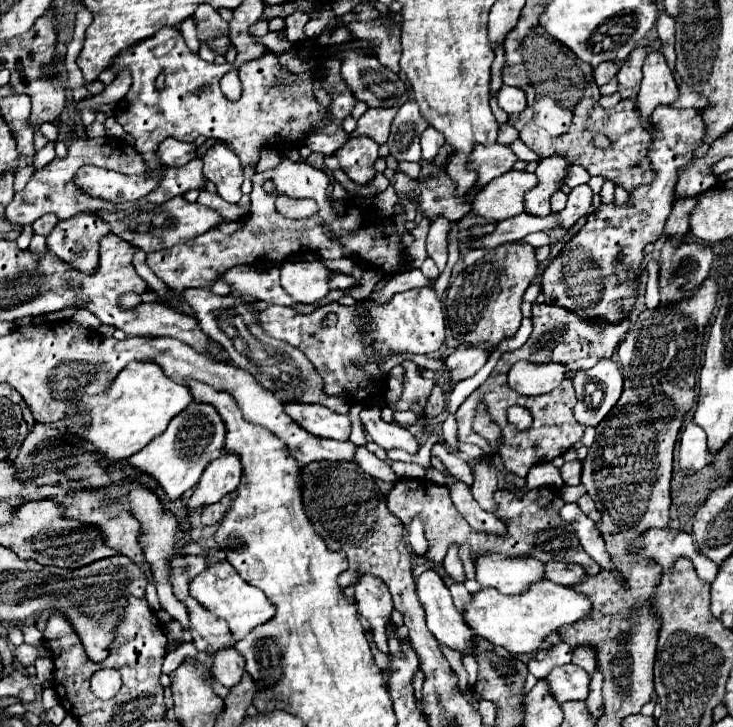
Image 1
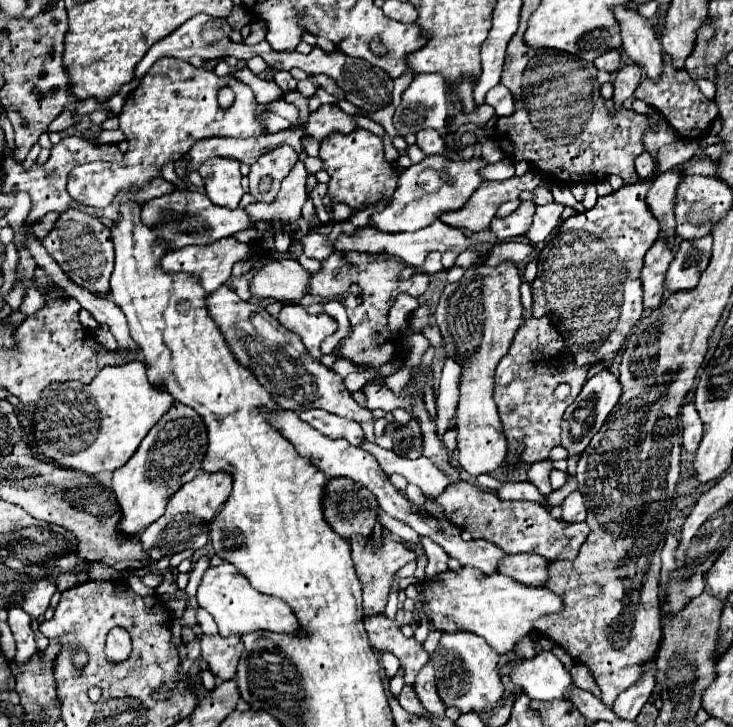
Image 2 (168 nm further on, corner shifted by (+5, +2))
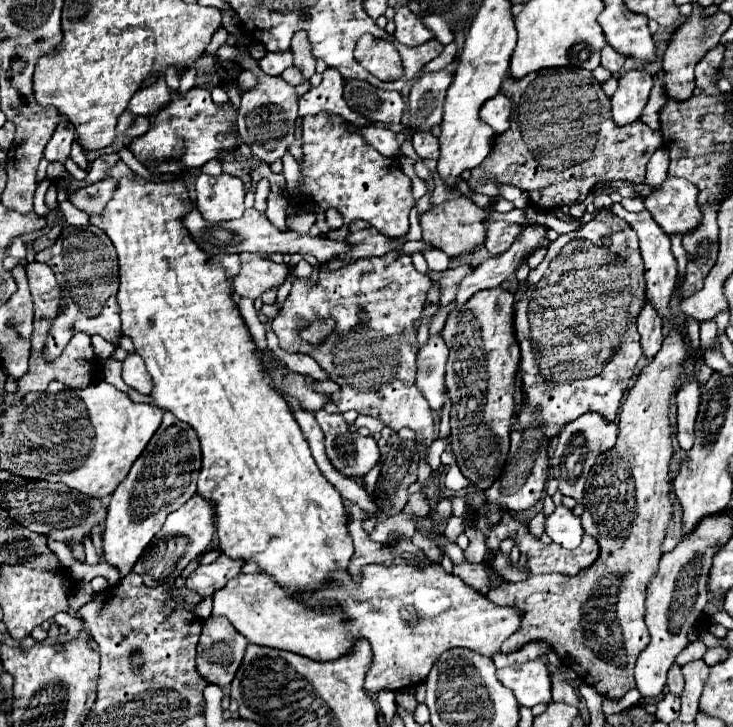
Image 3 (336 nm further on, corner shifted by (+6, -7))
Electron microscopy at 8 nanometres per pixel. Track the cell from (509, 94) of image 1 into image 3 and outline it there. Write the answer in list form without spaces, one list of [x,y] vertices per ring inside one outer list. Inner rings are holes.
[[[497,94],[493,98],[489,98],[479,112],[481,120],[487,122],[497,134],[505,132],[509,128],[509,116],[511,116],[511,102],[507,96]]]

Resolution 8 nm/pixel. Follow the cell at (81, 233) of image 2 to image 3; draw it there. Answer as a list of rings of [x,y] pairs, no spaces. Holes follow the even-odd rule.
[[[63,226],[61,236],[57,242],[35,254],[35,262],[43,262],[51,266],[61,286],[61,310],[57,318],[51,322],[49,336],[45,342],[45,358],[55,360],[61,356],[63,348],[69,344],[75,332],[85,332],[89,336],[103,336],[107,342],[119,346],[119,338],[123,336],[119,310],[117,310],[117,290],[119,290],[119,266],[117,254],[109,236],[103,232],[93,232],[91,228],[77,228],[77,226]]]

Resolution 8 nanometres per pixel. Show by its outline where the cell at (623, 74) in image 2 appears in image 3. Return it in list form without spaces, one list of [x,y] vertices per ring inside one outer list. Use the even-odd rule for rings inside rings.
[[[631,70],[619,78],[619,88],[611,96],[613,122],[617,126],[627,126],[641,120],[643,108],[649,102],[649,92],[653,88],[653,74],[647,70]]]

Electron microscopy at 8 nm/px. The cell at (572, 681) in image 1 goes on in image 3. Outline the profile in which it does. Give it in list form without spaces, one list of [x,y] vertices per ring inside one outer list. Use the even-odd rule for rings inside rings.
[[[541,660],[497,670],[497,680],[513,690],[521,706],[533,708],[535,704],[551,700],[551,672]]]

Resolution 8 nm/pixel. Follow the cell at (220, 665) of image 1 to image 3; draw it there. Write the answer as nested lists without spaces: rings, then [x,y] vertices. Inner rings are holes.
[[[207,618],[197,646],[197,672],[211,684],[231,684],[241,666],[247,638],[233,630],[227,618]]]

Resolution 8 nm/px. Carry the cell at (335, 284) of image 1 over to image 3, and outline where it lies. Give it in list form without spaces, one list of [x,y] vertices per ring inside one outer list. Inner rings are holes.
[[[391,250],[385,256],[379,258],[367,258],[367,260],[357,260],[341,270],[319,270],[319,282],[315,286],[307,284],[303,278],[297,278],[293,282],[293,288],[281,306],[277,318],[271,322],[271,328],[275,330],[279,344],[287,352],[299,352],[299,354],[309,354],[311,358],[317,360],[317,364],[327,372],[327,376],[339,384],[339,392],[331,394],[331,400],[337,404],[339,412],[355,410],[359,414],[367,414],[373,418],[383,420],[393,431],[398,432],[402,428],[415,430],[417,438],[425,440],[425,446],[433,442],[435,436],[435,420],[433,412],[429,410],[429,404],[425,398],[421,398],[421,392],[413,386],[415,382],[415,356],[417,356],[417,328],[415,322],[421,316],[423,302],[427,298],[427,292],[431,288],[431,280],[417,272],[411,256],[403,254],[401,250]],[[359,312],[365,316],[359,318]],[[299,320],[303,326],[299,326]],[[319,320],[335,320],[333,332],[317,346],[311,342],[303,340],[299,336],[301,330],[309,328],[313,322]]]

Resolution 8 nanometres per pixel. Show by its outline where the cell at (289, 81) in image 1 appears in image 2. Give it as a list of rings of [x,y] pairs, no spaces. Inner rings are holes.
[[[162,57],[144,75],[144,83],[140,83],[126,97],[122,113],[118,115],[120,131],[126,135],[126,141],[130,145],[128,151],[126,151],[126,159],[119,163],[96,161],[84,163],[84,165],[76,165],[70,171],[70,177],[68,177],[68,193],[70,193],[70,197],[74,201],[78,201],[82,205],[104,209],[104,207],[108,207],[114,201],[114,197],[120,191],[140,189],[140,187],[148,185],[152,179],[160,177],[162,167],[166,163],[174,163],[174,161],[182,159],[186,149],[190,149],[190,145],[194,145],[194,141],[198,141],[202,137],[214,137],[214,135],[252,137],[252,135],[262,135],[266,129],[264,129],[264,123],[260,121],[260,117],[256,113],[256,107],[258,107],[258,103],[254,99],[252,89],[246,83],[238,81],[236,77],[232,77],[232,75],[218,77],[214,71],[198,69],[198,67],[190,65],[188,61],[182,61],[182,59],[176,59],[176,57]],[[224,85],[228,85],[236,93],[236,99],[234,99],[234,103],[228,109],[222,109],[218,105],[218,89],[224,87]]]

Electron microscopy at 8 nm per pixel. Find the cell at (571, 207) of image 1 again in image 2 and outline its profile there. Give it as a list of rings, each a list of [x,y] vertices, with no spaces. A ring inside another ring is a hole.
[[[550,203],[550,205],[544,205],[544,207],[536,207],[534,223],[526,231],[526,237],[534,243],[546,241],[548,235],[562,223],[562,217],[560,217],[562,211],[564,211],[564,205],[560,205],[560,203]]]

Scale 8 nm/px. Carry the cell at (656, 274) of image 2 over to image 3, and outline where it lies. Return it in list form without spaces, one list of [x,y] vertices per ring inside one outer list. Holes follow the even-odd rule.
[[[649,302],[643,306],[643,310],[639,314],[637,332],[641,336],[643,356],[647,360],[651,360],[663,344],[663,326],[661,326],[661,318],[659,318],[657,310],[653,310],[653,306]]]

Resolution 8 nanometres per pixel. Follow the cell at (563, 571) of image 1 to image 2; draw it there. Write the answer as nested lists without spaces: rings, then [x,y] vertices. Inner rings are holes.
[[[508,555],[506,565],[502,565],[502,573],[522,581],[524,585],[544,585],[548,581],[548,571],[550,571],[550,561],[546,561],[540,555]]]

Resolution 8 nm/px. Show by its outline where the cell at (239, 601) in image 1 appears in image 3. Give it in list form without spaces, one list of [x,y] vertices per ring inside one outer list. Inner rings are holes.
[[[401,562],[397,566],[371,564],[359,572],[359,578],[361,582],[357,586],[357,582],[351,578],[347,570],[329,574],[327,582],[321,586],[321,590],[317,588],[315,596],[311,598],[313,604],[303,608],[303,604],[295,600],[289,594],[289,590],[279,586],[273,580],[273,576],[265,572],[239,574],[237,578],[229,580],[223,590],[213,594],[213,616],[229,618],[231,624],[237,628],[237,632],[241,632],[251,644],[295,652],[317,662],[337,660],[349,654],[357,640],[367,640],[371,644],[373,660],[367,670],[363,688],[369,694],[377,694],[381,690],[391,690],[391,692],[409,690],[409,686],[425,682],[433,662],[445,650],[451,650],[451,648],[469,648],[483,656],[493,656],[495,652],[499,652],[499,646],[503,644],[503,640],[507,640],[521,626],[519,610],[489,602],[489,598],[481,596],[477,590],[473,590],[471,586],[465,586],[461,578],[447,574],[441,564],[425,564],[425,566],[407,564],[407,562]],[[407,606],[415,610],[415,622],[399,614],[399,610]]]

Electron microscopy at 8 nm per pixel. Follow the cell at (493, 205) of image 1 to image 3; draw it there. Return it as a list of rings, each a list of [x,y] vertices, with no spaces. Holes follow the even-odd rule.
[[[461,196],[455,200],[447,200],[439,206],[431,206],[427,212],[419,216],[419,224],[423,228],[423,240],[443,250],[447,256],[459,256],[461,252],[473,250],[477,244],[485,240],[485,216],[489,208],[475,206],[469,198]]]

